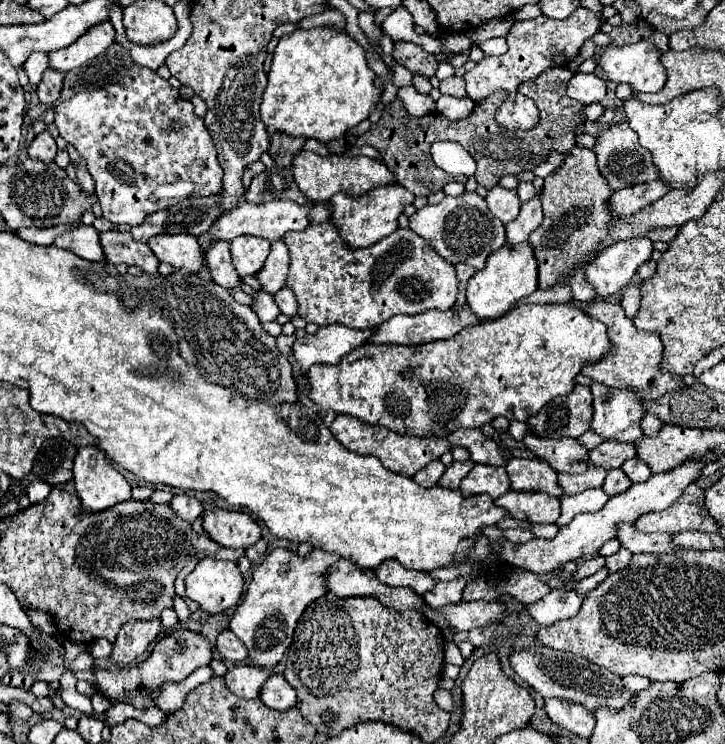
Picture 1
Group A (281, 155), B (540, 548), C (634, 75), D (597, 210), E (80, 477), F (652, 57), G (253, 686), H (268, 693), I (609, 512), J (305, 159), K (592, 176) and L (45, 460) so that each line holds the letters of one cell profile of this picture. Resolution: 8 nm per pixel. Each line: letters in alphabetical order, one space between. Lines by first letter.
A
B I
C F
D K
E
G
H
J
L

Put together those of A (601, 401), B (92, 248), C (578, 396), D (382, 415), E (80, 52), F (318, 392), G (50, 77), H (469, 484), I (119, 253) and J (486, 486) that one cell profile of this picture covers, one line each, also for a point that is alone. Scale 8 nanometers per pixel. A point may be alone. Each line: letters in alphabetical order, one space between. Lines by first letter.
A
B
C
D F
E
G
H J
I

